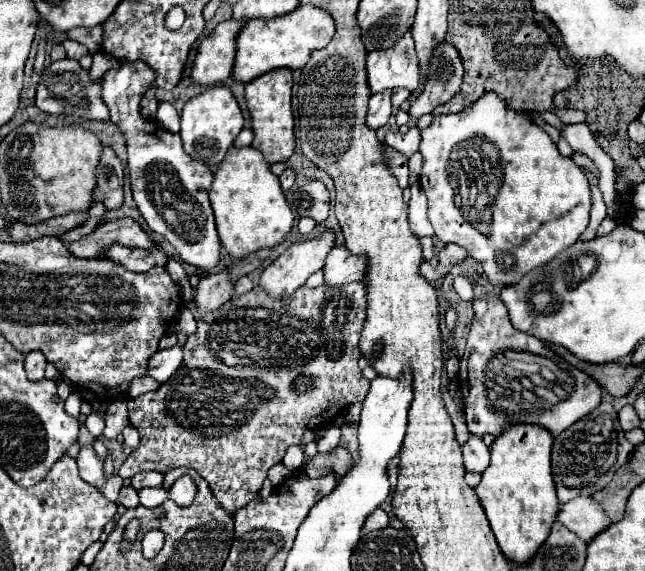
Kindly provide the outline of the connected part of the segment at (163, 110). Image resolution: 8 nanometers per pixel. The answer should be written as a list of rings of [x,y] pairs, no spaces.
[[[159,102],[157,120],[159,120],[161,126],[167,128],[169,132],[179,132],[179,112],[173,108],[173,104],[169,104],[169,102]]]

